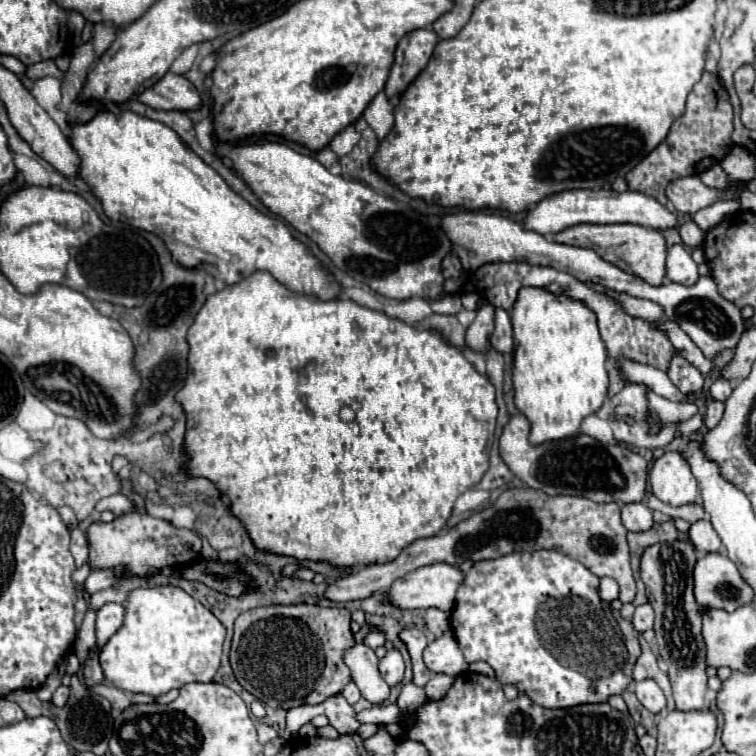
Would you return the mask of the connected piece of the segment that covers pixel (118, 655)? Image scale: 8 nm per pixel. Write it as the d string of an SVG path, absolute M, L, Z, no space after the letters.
M140 587L130 593L122 629L100 653L108 681L130 693L164 695L192 681L212 681L220 669L226 627L196 599L178 587Z

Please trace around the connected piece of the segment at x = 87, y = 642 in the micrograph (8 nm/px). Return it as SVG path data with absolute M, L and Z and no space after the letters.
M88 608L85 613L83 624L74 643L74 653L81 665L96 645L95 620L96 612Z

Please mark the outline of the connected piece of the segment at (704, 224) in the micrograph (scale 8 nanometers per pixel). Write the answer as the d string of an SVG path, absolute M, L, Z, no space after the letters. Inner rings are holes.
M718 201L718 203L694 213L692 221L706 233L706 231L710 231L710 227L716 227L726 215L730 215L738 209L740 209L738 201Z

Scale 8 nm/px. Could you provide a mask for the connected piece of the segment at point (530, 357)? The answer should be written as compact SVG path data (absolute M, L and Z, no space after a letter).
M522 287L514 309L510 311L514 327L514 403L530 421L530 443L548 443L554 439L574 439L582 435L580 425L586 415L594 415L606 397L606 345L600 339L594 313L580 301L554 295L538 287Z

